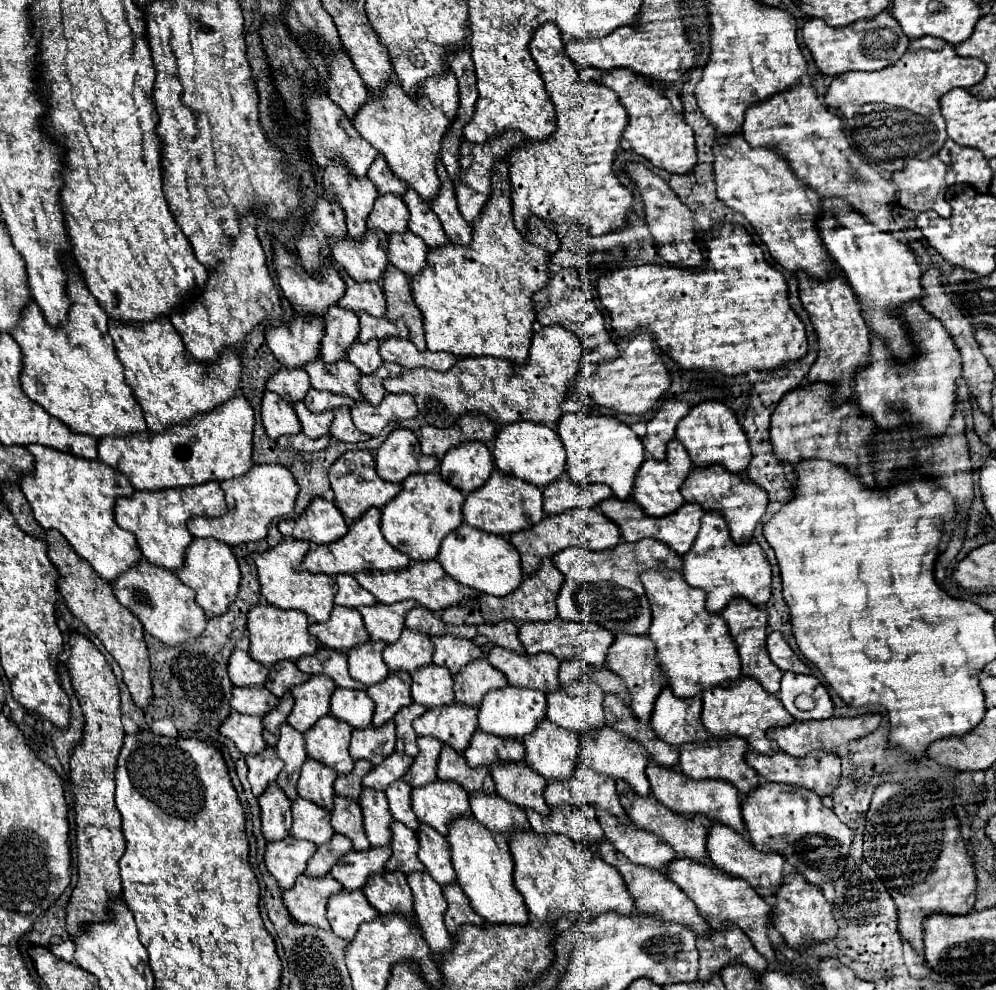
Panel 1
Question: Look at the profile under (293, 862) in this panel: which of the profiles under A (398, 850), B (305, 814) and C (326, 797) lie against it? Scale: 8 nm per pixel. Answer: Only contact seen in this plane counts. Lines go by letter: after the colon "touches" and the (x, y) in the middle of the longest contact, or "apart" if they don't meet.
A: apart
B: touches (303, 839)
C: apart

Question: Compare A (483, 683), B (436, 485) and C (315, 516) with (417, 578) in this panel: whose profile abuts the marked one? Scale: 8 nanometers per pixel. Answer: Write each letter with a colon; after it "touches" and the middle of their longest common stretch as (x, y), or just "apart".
A: apart
B: touches (424, 560)
C: apart

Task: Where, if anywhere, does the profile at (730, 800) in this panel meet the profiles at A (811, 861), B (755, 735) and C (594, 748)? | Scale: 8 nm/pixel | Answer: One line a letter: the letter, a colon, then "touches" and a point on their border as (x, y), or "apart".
A: touches (741, 814)
B: apart
C: touches (647, 777)

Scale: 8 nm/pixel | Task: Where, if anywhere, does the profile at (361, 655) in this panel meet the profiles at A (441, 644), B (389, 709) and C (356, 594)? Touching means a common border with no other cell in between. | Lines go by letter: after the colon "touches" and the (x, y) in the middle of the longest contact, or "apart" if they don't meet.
A: apart
B: touches (380, 681)
C: apart

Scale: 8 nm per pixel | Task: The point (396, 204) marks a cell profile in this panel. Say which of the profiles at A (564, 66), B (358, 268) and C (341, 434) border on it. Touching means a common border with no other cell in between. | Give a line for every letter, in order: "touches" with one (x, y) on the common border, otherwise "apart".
A: apart
B: touches (377, 230)
C: apart

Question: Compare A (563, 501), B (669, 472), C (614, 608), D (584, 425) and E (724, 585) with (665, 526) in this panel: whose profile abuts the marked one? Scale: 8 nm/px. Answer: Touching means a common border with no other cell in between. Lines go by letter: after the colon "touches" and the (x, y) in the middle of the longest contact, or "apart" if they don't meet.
A: touches (603, 499)
B: touches (652, 515)
C: touches (656, 540)
D: touches (619, 498)
E: touches (696, 535)

